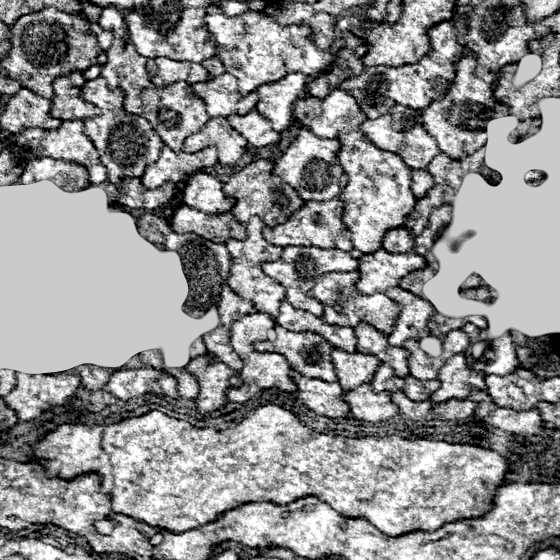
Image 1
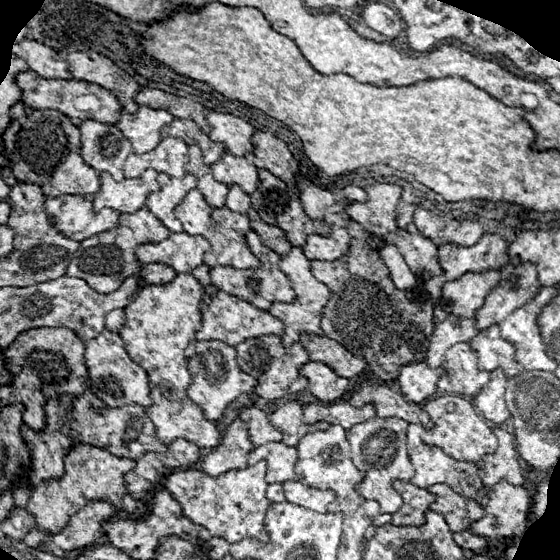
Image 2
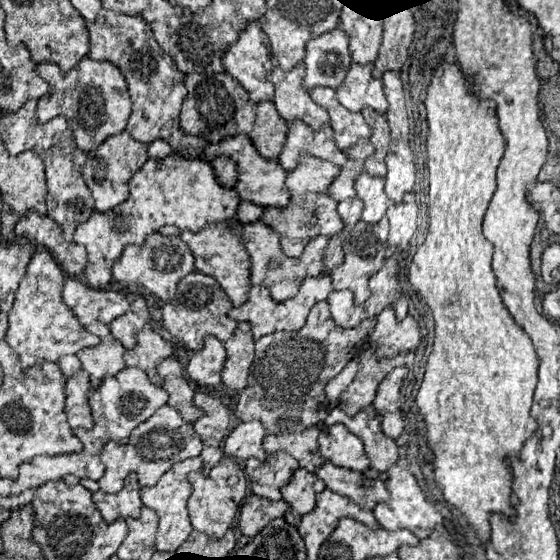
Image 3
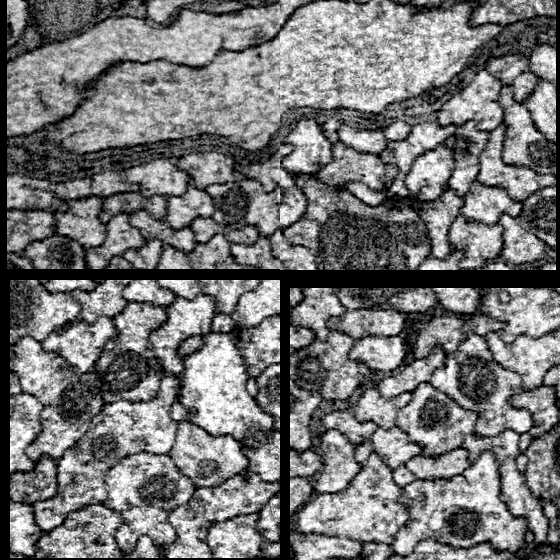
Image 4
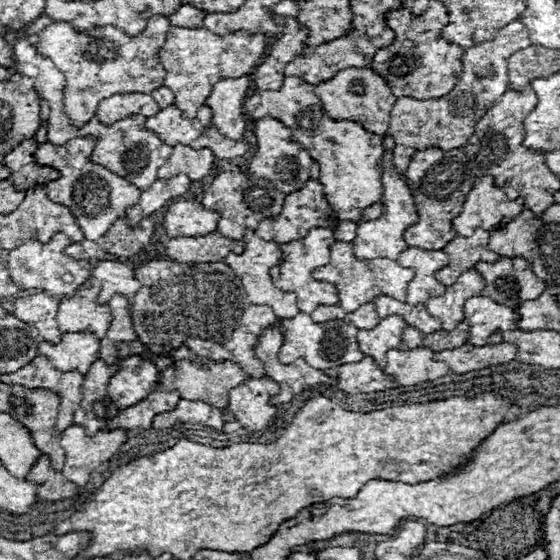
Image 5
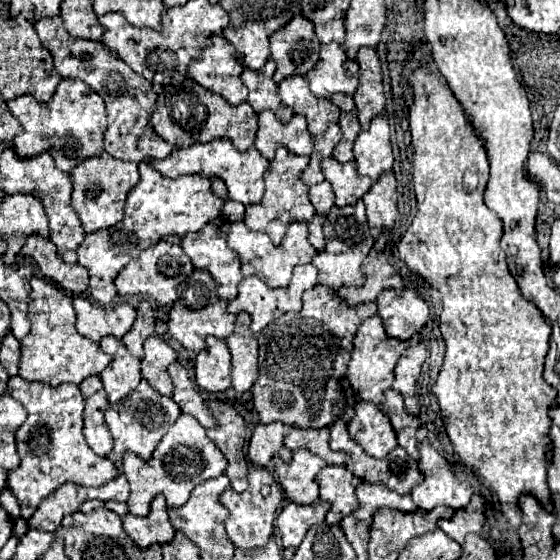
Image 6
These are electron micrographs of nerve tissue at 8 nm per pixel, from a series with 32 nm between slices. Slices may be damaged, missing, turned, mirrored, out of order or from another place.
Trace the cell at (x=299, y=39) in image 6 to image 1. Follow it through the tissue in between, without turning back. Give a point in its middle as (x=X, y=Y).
(x=491, y=352)

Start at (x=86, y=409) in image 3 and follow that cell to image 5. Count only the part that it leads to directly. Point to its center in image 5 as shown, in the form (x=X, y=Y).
(x=111, y=109)

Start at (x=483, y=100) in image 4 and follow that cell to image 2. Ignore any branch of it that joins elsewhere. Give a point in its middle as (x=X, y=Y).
(x=555, y=252)

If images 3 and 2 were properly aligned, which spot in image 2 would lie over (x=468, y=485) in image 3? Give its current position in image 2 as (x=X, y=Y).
(x=551, y=188)

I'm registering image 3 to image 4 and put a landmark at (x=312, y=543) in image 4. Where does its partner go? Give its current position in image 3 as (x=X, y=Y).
(x=15, y=262)

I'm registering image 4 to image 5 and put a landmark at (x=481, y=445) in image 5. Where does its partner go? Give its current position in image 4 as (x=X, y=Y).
(x=90, y=97)

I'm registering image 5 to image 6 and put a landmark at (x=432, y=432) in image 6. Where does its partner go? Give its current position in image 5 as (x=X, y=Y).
(x=138, y=441)

